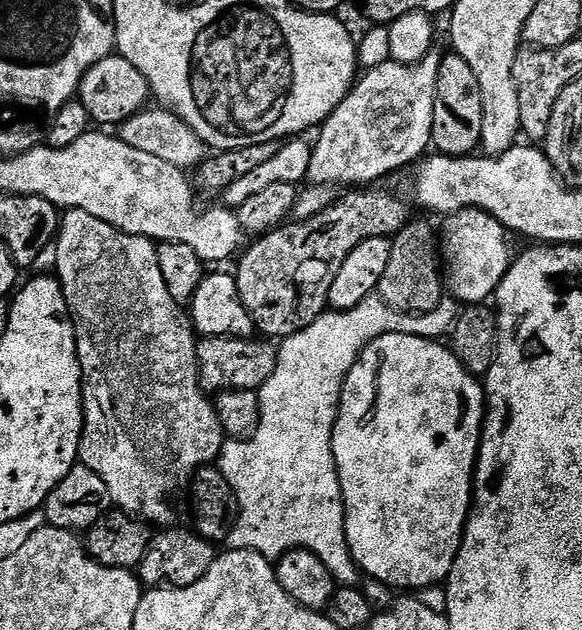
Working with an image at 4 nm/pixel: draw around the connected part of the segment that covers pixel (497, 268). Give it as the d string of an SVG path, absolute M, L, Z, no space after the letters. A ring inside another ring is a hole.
M459 210L447 215L443 222L442 262L446 267L447 293L460 304L487 303L502 284L510 265L509 235L504 225L481 210Z

